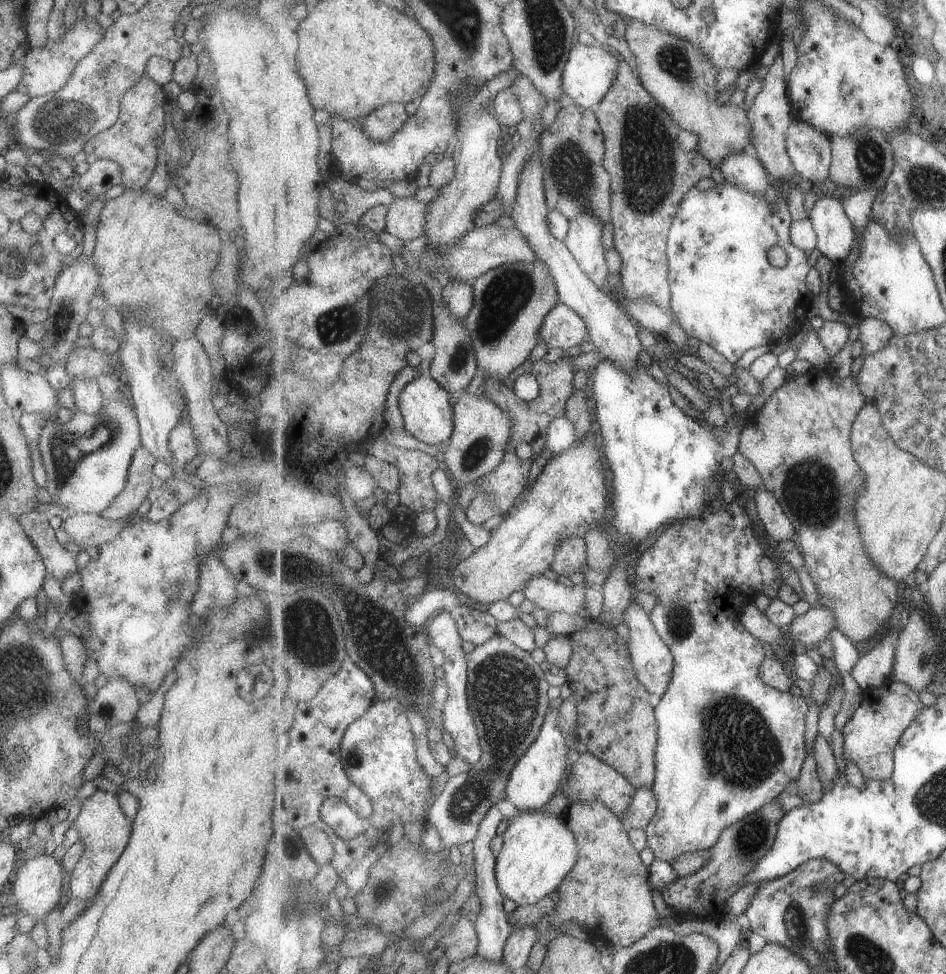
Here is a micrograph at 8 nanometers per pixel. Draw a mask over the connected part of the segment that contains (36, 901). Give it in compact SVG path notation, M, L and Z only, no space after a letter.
M45 852L18 864L16 879L7 891L15 896L20 914L42 920L57 905L61 869L59 862Z

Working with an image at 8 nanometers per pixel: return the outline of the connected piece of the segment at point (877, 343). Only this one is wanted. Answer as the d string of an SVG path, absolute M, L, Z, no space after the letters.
M864 317L859 326L859 340L866 356L874 355L886 347L896 332L884 320L875 317Z

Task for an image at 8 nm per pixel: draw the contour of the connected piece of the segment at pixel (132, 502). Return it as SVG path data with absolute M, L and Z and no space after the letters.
M143 446L133 451L125 486L113 497L107 508L99 514L112 521L125 520L128 514L145 500L148 490L155 485L151 468L156 458Z

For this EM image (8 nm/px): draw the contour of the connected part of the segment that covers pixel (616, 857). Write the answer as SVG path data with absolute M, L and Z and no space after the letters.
M591 801L573 803L565 813L569 828L575 833L579 845L579 860L557 891L562 896L562 902L545 915L536 925L538 933L536 940L545 938L546 949L552 941L547 932L553 924L576 920L583 922L594 938L603 938L615 948L623 948L635 944L660 923L660 914L654 903L653 886L650 884L650 867L642 859L642 854L631 842L630 831L624 820L618 817L606 804Z

